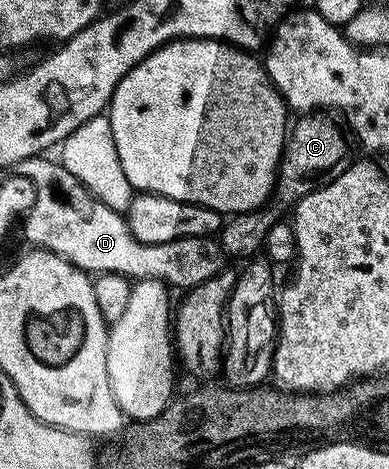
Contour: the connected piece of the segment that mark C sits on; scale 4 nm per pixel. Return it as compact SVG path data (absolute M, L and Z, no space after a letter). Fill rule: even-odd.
M309 112L300 115L296 124L292 125L288 135L285 155L280 158L276 184L272 191L271 205L279 212L287 213L317 184L314 174L338 171L345 163L347 142L342 130L326 113Z

